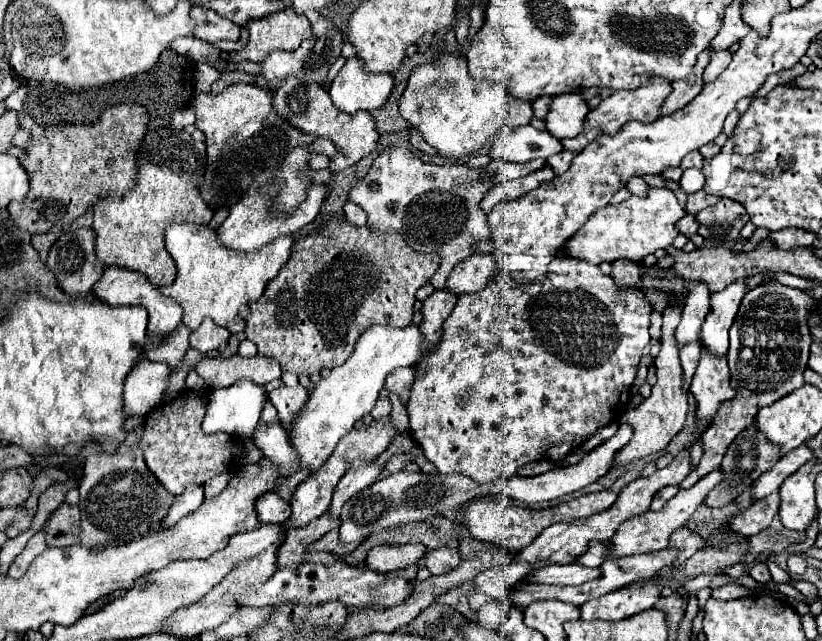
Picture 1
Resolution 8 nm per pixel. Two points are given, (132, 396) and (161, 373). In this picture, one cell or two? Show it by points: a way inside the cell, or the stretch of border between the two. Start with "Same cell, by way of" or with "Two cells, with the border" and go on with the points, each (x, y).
Same cell, by way of (136, 385)

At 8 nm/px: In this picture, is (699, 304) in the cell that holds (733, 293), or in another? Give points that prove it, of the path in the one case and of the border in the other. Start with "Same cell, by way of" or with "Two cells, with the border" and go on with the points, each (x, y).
Two cells, with the border (700, 342), (701, 328), (710, 310), (710, 297), (712, 293)

